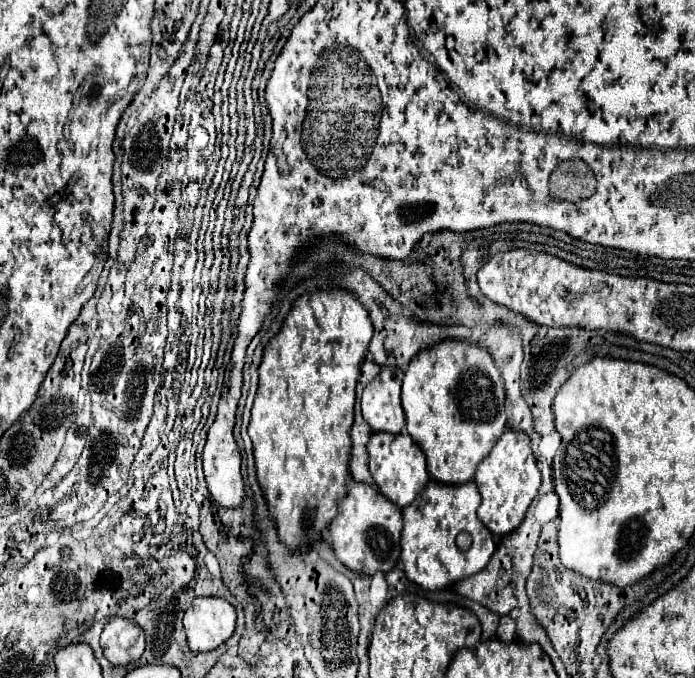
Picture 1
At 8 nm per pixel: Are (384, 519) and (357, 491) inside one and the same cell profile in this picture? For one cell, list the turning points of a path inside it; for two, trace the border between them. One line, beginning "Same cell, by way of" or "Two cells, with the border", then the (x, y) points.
Same cell, by way of (370, 508)

